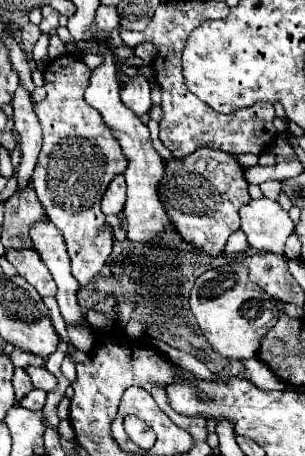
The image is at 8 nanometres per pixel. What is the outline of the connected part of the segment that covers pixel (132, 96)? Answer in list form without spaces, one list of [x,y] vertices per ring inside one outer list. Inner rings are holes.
[[[140,72],[134,78],[128,78],[126,86],[120,92],[120,98],[136,116],[142,116],[152,108],[150,84]]]

